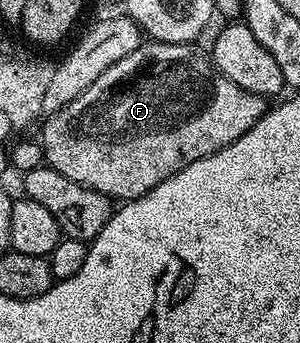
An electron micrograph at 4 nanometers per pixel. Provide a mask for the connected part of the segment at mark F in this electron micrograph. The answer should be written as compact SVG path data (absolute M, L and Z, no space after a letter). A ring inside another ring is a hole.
M143 42L127 58L119 58L79 98L52 113L41 128L39 143L48 167L59 170L63 178L79 182L79 186L99 190L117 202L134 200L150 192L159 182L179 174L191 162L207 158L243 138L267 111L266 97L251 94L243 86L235 86L213 64L208 55L196 52L193 44Z

